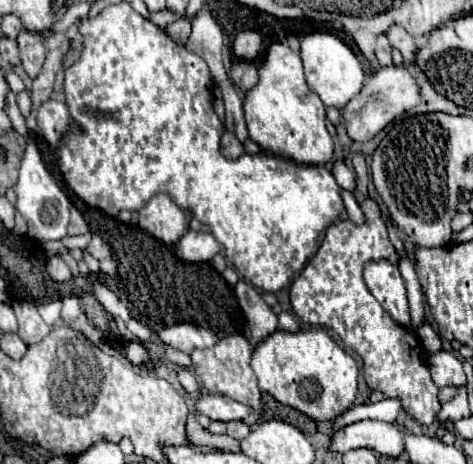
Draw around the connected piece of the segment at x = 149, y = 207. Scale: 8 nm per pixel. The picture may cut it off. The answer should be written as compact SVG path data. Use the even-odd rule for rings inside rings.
M164 193L154 195L138 211L138 219L140 227L152 237L160 239L164 245L174 245L188 229L184 211Z

